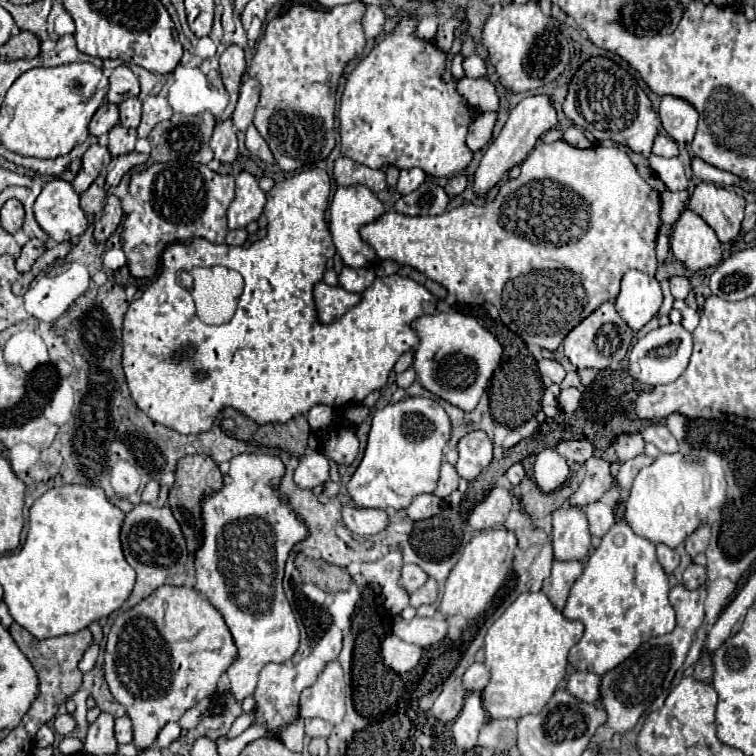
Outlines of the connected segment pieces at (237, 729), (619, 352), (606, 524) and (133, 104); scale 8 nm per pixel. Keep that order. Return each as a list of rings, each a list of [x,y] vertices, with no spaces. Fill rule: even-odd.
[[[242,713],[242,715],[236,717],[236,721],[232,723],[232,729],[230,729],[228,737],[236,737],[236,735],[240,735],[242,731],[246,731],[246,729],[252,725],[252,721],[254,721],[254,713]]]
[[[604,303],[600,309],[596,309],[590,317],[586,317],[580,325],[576,325],[568,337],[564,339],[564,355],[570,359],[570,363],[578,369],[590,367],[590,369],[608,369],[616,363],[620,363],[626,357],[626,351],[630,347],[632,329],[622,321],[618,311],[614,309],[614,303]]]
[[[596,501],[596,503],[586,505],[584,513],[586,513],[586,517],[588,517],[590,535],[596,535],[596,537],[602,537],[602,535],[616,523],[612,507],[608,507],[608,505],[602,503],[602,501]]]
[[[128,97],[124,103],[120,103],[118,105],[118,109],[120,109],[120,125],[136,129],[138,123],[140,123],[140,107],[142,107],[142,103],[140,103],[138,97]]]

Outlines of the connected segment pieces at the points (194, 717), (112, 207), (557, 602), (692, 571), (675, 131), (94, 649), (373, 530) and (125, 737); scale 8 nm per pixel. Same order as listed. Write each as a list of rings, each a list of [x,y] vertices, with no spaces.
[[[192,707],[192,709],[188,709],[182,717],[180,717],[180,721],[178,721],[178,725],[182,727],[182,729],[194,729],[198,723],[200,723],[200,711],[196,709],[196,707]]]
[[[110,195],[108,201],[106,201],[106,207],[100,215],[100,219],[96,221],[94,225],[94,239],[98,243],[104,243],[120,225],[120,219],[122,219],[122,205],[120,205],[120,199]]]
[[[554,561],[552,575],[542,583],[542,593],[558,611],[562,611],[562,607],[566,605],[570,587],[582,575],[582,569],[584,567],[580,561]]]
[[[690,565],[682,575],[682,585],[688,589],[698,589],[706,583],[706,567]]]
[[[664,95],[658,113],[662,127],[676,143],[692,143],[698,123],[698,111],[692,107],[692,103],[674,95]]]
[[[95,641],[92,642],[91,647],[84,653],[78,668],[82,673],[86,673],[93,669],[99,654],[99,644]]]
[[[344,507],[342,519],[344,519],[344,525],[356,535],[376,535],[384,531],[390,523],[386,511],[360,509],[360,507]]]
[[[118,717],[116,719],[116,741],[120,745],[132,743],[132,721],[130,721],[130,717]]]

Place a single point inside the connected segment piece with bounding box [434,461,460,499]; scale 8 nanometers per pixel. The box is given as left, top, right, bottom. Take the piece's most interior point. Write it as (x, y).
(448, 483)

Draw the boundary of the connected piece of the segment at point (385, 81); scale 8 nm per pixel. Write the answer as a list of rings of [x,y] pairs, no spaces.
[[[404,17],[398,23],[398,29],[392,35],[382,37],[370,55],[358,61],[350,73],[338,111],[342,153],[370,169],[380,169],[382,165],[394,165],[398,169],[420,167],[432,177],[454,177],[472,161],[472,151],[464,141],[468,127],[478,113],[456,93],[456,79],[452,83],[442,81],[440,75],[444,71],[446,55],[430,41],[414,37],[414,29],[416,19]]]

